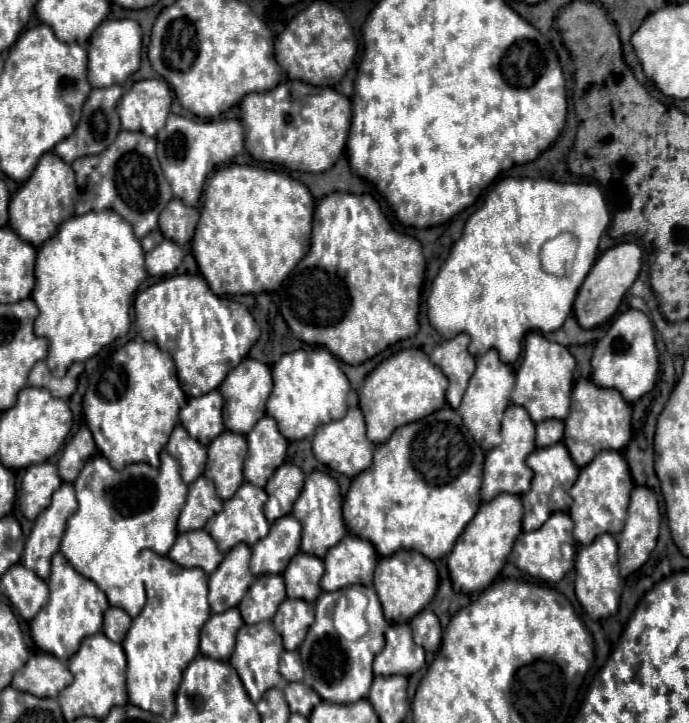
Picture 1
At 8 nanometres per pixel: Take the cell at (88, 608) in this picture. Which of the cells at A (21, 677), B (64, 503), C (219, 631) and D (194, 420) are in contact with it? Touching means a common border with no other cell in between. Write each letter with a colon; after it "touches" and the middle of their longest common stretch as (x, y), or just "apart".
A: touches (51, 654)
B: touches (50, 565)
C: apart
D: apart

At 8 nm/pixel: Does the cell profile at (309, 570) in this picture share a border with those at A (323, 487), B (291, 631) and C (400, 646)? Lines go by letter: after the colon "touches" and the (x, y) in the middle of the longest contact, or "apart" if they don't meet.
A: touches (310, 554)
B: touches (300, 599)
C: apart

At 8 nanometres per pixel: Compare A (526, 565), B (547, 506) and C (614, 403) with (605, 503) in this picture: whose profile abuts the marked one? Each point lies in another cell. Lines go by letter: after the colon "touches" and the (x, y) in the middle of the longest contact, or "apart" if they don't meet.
A: touches (572, 529)
B: touches (570, 488)
C: touches (598, 452)

